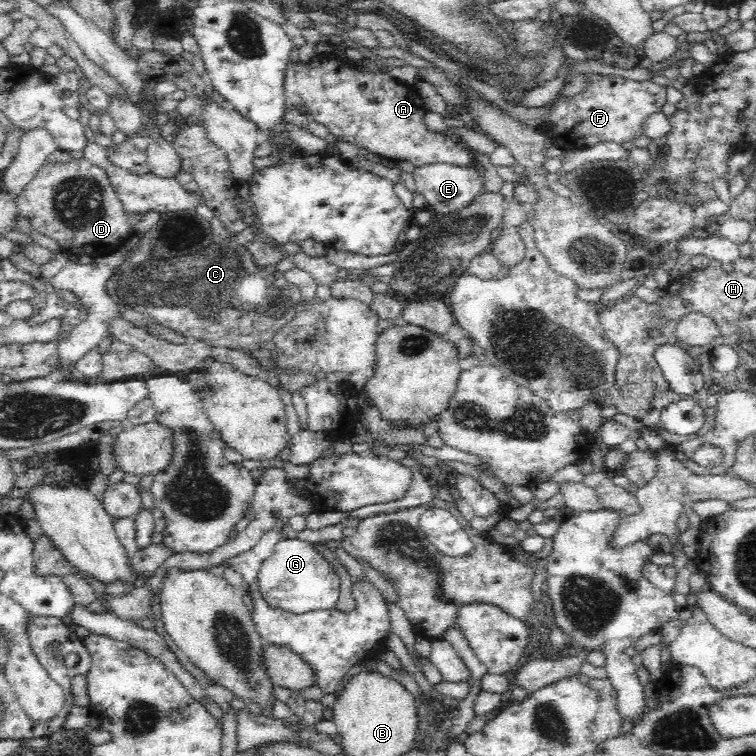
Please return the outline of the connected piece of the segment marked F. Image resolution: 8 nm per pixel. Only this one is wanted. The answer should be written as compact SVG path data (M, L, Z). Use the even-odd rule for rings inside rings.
M584 73L586 86L574 96L557 94L546 104L546 114L534 128L551 142L551 146L562 150L580 150L598 142L634 144L636 138L644 136L646 120L662 112L668 96L668 88L651 81L627 80L622 76Z

